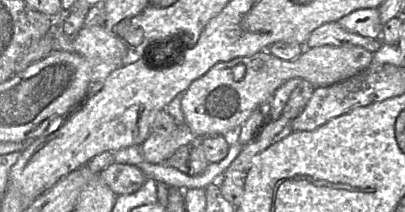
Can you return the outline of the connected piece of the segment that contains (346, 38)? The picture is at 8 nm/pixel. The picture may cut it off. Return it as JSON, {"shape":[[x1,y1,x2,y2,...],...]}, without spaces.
{"shape":[[337,21,323,24,315,29,306,41,305,48,344,45,360,46,371,53,375,53,380,49,382,42,381,39,367,38,349,32,342,28]]}

